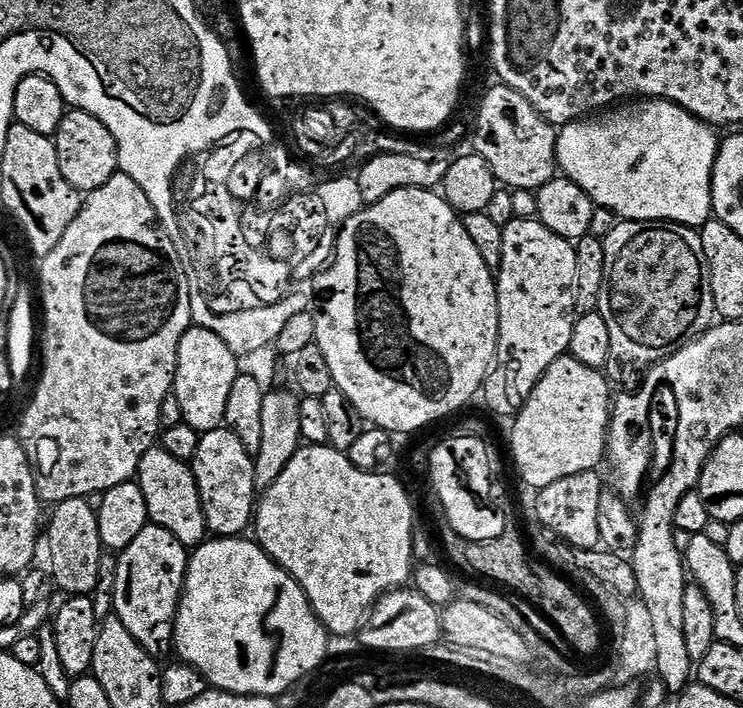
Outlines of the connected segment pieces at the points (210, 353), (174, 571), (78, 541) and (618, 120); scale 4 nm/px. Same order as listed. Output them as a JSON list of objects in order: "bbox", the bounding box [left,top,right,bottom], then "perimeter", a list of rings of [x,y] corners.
[{"bbox":[174,326,241,434],"perimeter":[[[193,326],[186,330],[182,342],[178,346],[178,366],[176,367],[176,383],[174,394],[178,398],[178,406],[182,406],[184,423],[201,434],[221,427],[226,414],[226,401],[230,398],[236,377],[241,375],[236,353],[208,328]]]},{"bbox":[111,523,189,658],"perimeter":[[[148,523],[119,553],[116,577],[112,580],[111,611],[138,638],[138,642],[157,658],[163,652],[172,652],[176,631],[176,614],[180,611],[180,598],[184,594],[184,579],[188,577],[189,549],[185,548],[170,530]]]},{"bbox":[46,498,106,596],"perimeter":[[[84,498],[63,500],[51,509],[52,517],[46,520],[46,544],[48,560],[52,563],[52,576],[58,587],[68,596],[92,596],[100,584],[100,555],[106,549],[100,531],[96,512],[90,510]]]},{"bbox":[556,100,721,230],"perimeter":[[[669,100],[628,102],[623,106],[601,111],[591,118],[573,120],[571,124],[563,125],[556,138],[556,163],[559,171],[578,186],[582,186],[582,190],[586,190],[586,194],[590,194],[590,198],[596,205],[609,208],[610,211],[616,213],[620,220],[669,220],[671,224],[685,224],[687,228],[699,230],[703,228],[707,220],[713,219],[714,216],[712,210],[712,171],[716,161],[716,152],[720,148],[720,141],[721,137],[718,135],[717,129],[710,124],[703,124],[701,120],[694,118],[686,110],[682,110],[677,104],[672,104]]]}]

